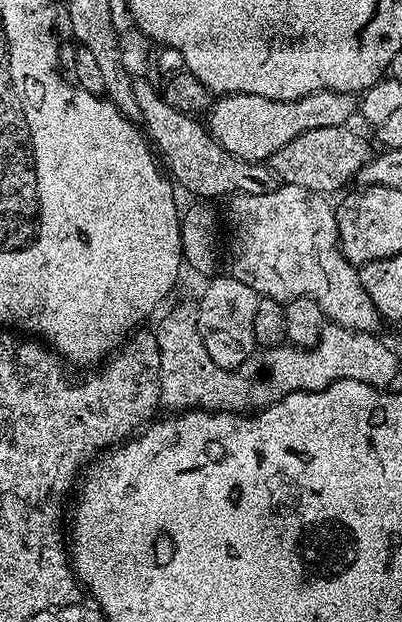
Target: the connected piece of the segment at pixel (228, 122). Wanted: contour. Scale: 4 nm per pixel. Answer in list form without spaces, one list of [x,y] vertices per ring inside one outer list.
[[[230,93],[214,100],[207,114],[207,128],[210,135],[235,156],[245,161],[265,163],[272,153],[279,151],[279,147],[303,135],[303,131],[345,125],[352,113],[354,116],[355,97],[351,93],[312,93],[297,101],[272,101],[259,95]]]

